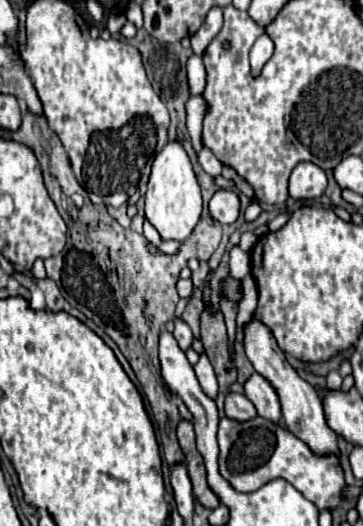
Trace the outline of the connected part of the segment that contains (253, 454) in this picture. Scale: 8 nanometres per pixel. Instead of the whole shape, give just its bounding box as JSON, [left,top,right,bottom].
[218,416,344,510]

